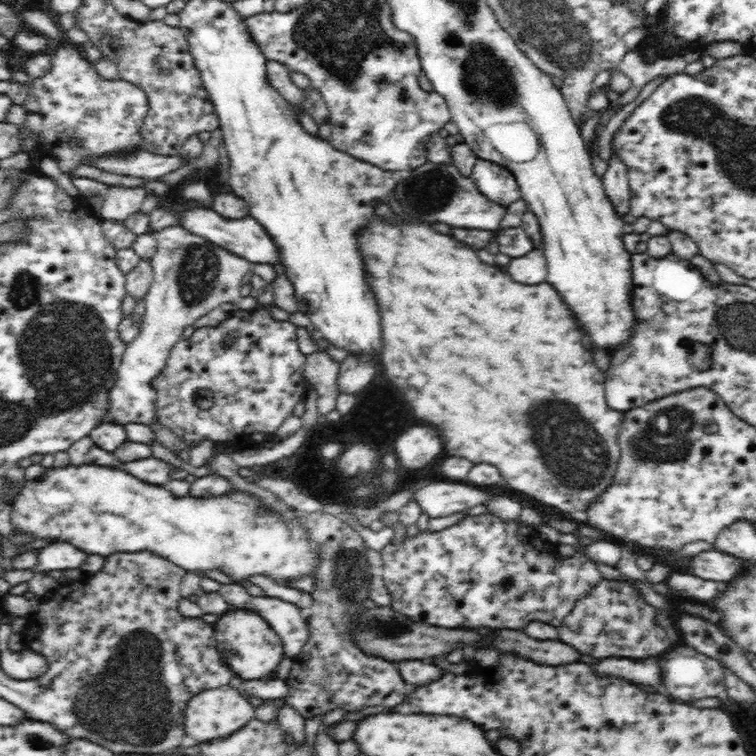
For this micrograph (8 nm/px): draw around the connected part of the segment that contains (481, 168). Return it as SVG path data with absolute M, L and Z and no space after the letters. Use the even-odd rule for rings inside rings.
M477 158L471 177L480 193L506 208L510 203L521 198L518 181L506 167Z

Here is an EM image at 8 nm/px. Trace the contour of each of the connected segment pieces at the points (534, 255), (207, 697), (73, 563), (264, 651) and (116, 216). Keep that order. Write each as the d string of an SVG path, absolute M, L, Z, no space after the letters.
M535 248L520 258L512 258L506 268L508 268L508 274L522 284L540 284L547 280L546 259L540 248Z
M234 682L224 687L216 687L196 693L188 701L186 710L184 710L184 729L186 729L186 734L200 743L207 743L217 738L230 736L255 716L256 709L246 695L238 690L236 682Z
M53 542L39 551L38 562L32 570L51 573L53 570L79 568L89 554L72 546L70 542Z
M232 607L215 622L216 644L220 657L234 671L236 681L274 677L276 666L285 658L281 638L260 614L252 609Z
M110 185L104 192L104 201L100 209L100 220L124 221L127 216L140 210L144 197L144 187L126 187Z

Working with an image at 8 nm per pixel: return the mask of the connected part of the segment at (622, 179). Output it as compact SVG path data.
M612 152L608 168L601 177L605 193L620 217L630 213L631 192L627 177L628 169L619 156Z

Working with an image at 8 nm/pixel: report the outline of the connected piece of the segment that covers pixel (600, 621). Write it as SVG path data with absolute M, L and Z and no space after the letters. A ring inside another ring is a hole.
M602 578L598 585L575 602L558 629L558 639L579 650L588 660L603 658L641 659L658 656L671 643L664 628L656 623L657 609L648 604L640 592L624 580Z

